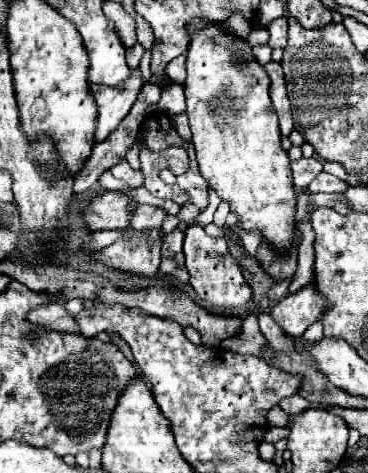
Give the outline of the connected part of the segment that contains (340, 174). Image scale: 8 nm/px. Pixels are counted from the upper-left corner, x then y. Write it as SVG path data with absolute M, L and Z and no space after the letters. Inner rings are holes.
M323 162L323 170L325 170L327 174L333 174L333 176L337 176L339 180L345 180L345 182L347 182L347 172L345 172L345 168L343 168L339 162Z

